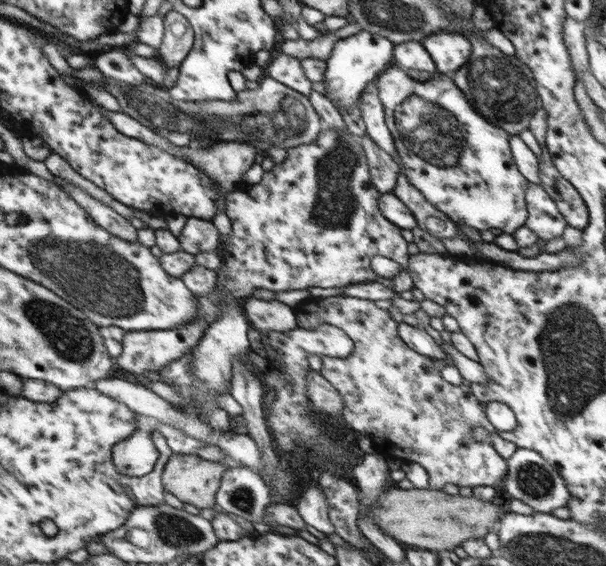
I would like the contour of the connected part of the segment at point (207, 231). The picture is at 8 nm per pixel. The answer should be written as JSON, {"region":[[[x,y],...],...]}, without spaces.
{"region":[[[188,217],[178,238],[183,251],[194,256],[199,252],[219,252],[223,240],[211,221],[193,217]]]}

